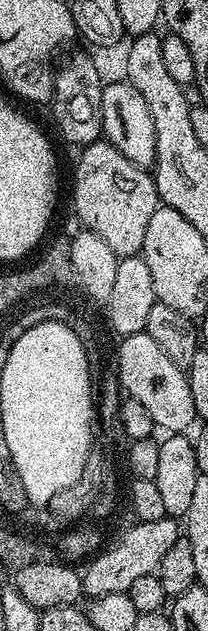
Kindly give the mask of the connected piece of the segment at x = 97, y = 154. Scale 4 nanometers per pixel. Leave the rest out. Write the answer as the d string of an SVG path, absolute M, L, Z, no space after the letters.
M97 143L83 146L76 165L76 209L83 228L93 229L117 257L135 257L146 239L148 217L158 208L156 182L147 168L125 161L113 145Z

